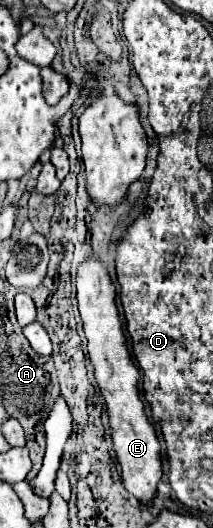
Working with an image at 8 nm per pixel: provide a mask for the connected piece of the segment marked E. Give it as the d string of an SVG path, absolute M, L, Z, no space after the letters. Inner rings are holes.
M88 257L78 267L76 291L84 333L88 341L88 353L94 363L94 375L100 385L100 393L104 397L106 411L110 417L116 459L122 467L122 481L126 491L134 495L142 507L146 507L156 497L158 483L162 479L162 449L156 437L156 429L154 425L150 425L138 395L140 373L134 367L126 347L126 337L116 309L116 289L106 267L98 257Z

